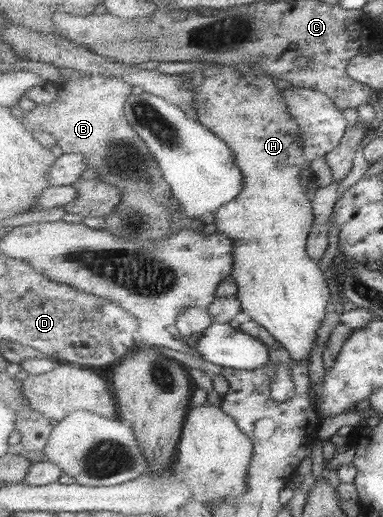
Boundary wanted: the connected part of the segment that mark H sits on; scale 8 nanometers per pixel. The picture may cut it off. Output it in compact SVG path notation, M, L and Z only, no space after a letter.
M232 64L211 66L190 72L186 83L196 91L194 100L195 114L198 121L223 138L235 152L236 163L244 174L242 192L222 208L218 208L210 218L210 229L228 235L234 241L234 270L232 276L238 286L237 298L243 306L243 317L263 326L274 340L283 345L298 365L308 361L316 346L318 330L324 324L329 307L332 290L326 280L324 270L317 260L308 256L306 242L314 226L314 212L308 198L308 187L317 182L312 162L305 156L305 142L298 130L296 120L290 114L280 89L279 79L258 70L256 66L232 66Z

